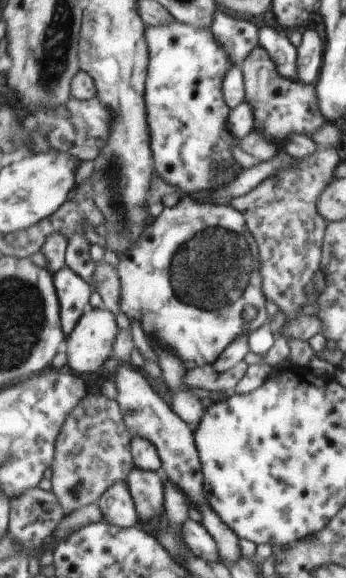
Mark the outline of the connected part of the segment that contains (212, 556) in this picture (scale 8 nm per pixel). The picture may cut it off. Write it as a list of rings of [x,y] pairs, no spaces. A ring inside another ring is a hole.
[[[187,520],[183,524],[183,541],[197,558],[203,558],[207,562],[222,562],[220,547],[201,522]]]

